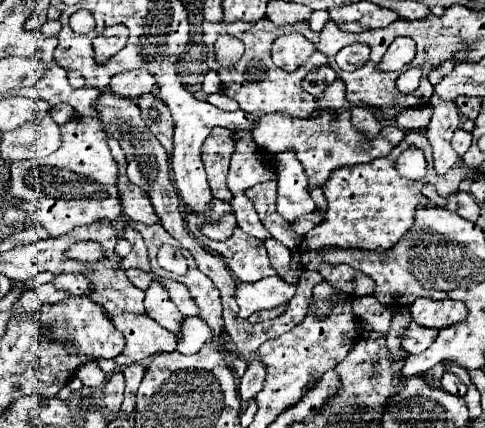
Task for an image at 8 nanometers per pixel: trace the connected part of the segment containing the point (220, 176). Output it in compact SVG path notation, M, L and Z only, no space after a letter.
M217 127L217 135L209 135L201 147L201 159L209 177L211 191L215 193L213 197L229 201L231 191L225 183L227 171L229 171L229 161L233 155L233 131L225 127Z

